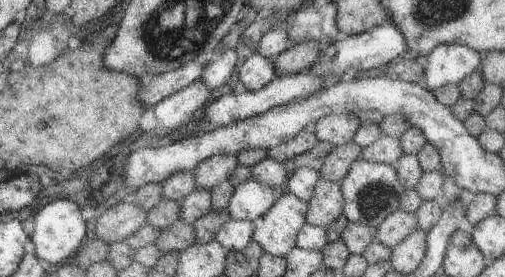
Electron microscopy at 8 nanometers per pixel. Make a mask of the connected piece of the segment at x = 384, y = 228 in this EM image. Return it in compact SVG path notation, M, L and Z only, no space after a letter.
M397 208L376 226L373 241L392 249L417 228L418 224L414 213L408 213Z

